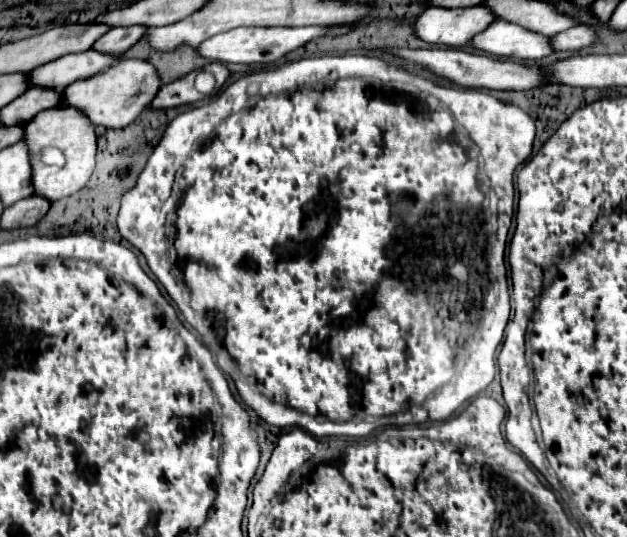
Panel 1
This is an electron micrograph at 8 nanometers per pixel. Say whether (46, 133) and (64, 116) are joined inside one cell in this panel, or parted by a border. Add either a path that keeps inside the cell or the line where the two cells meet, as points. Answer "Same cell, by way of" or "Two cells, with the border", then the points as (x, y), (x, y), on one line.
Same cell, by way of (56, 123)

